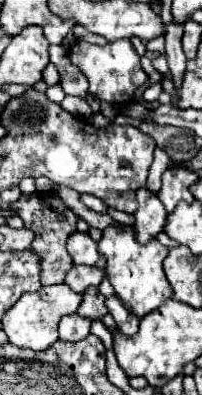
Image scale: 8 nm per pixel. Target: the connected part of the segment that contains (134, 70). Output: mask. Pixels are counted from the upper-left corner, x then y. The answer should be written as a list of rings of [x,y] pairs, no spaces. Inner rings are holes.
[[[125,38],[121,42],[109,42],[105,46],[97,46],[97,44],[89,44],[85,40],[79,40],[71,46],[69,58],[87,76],[89,94],[103,100],[103,102],[115,104],[115,106],[129,104],[133,100],[135,90],[147,82],[147,74],[141,68],[139,56],[137,56],[133,44]]]

